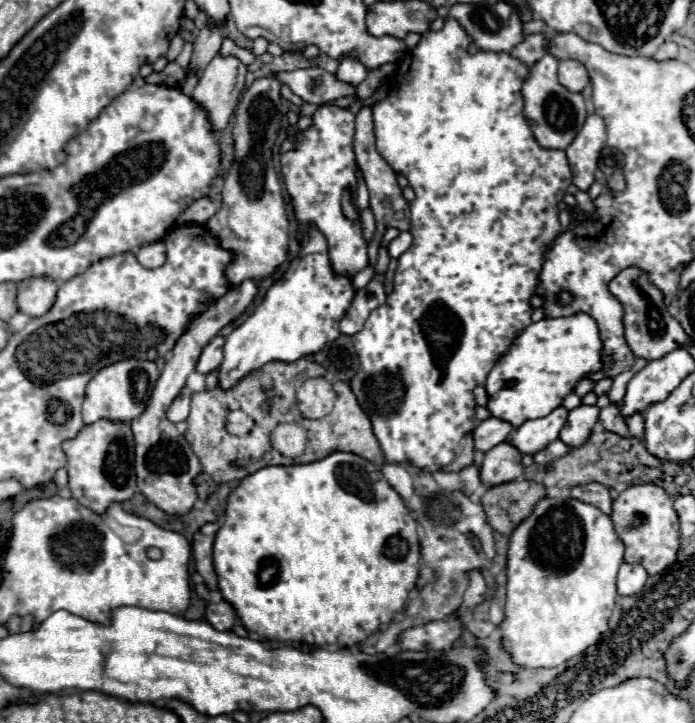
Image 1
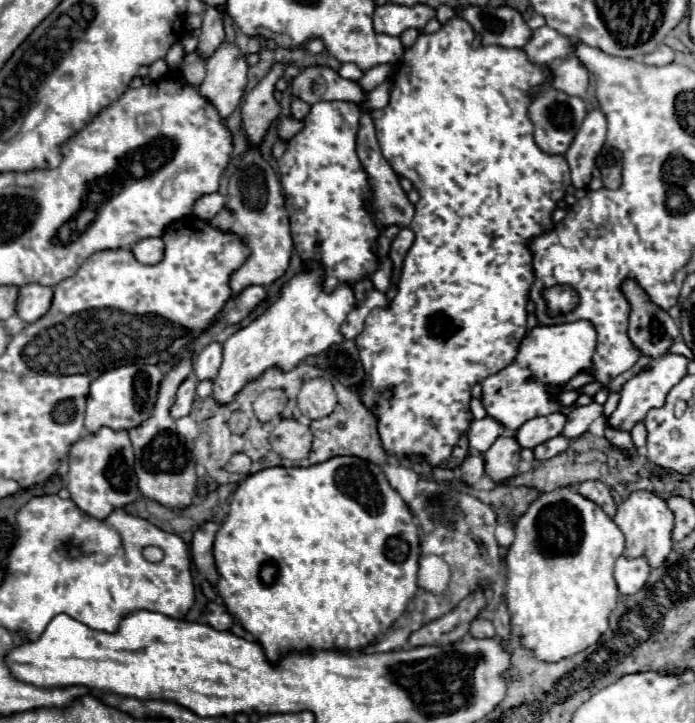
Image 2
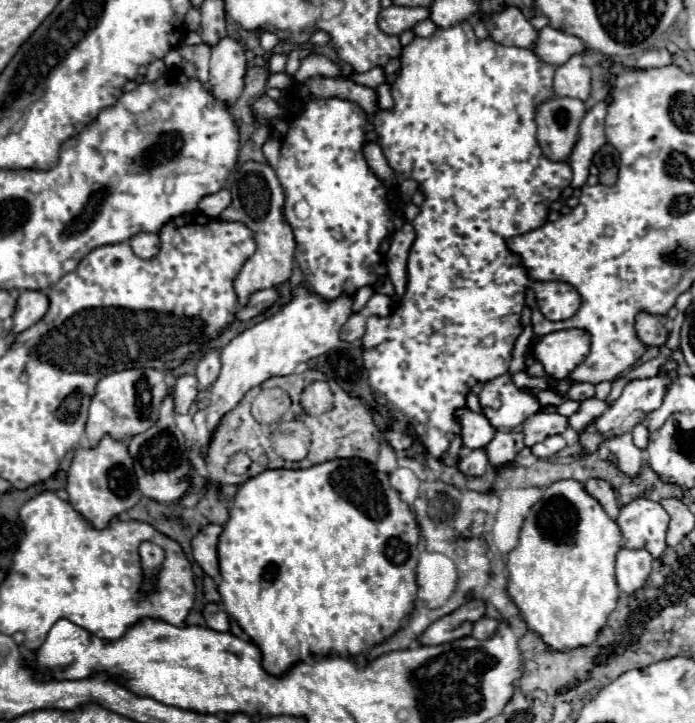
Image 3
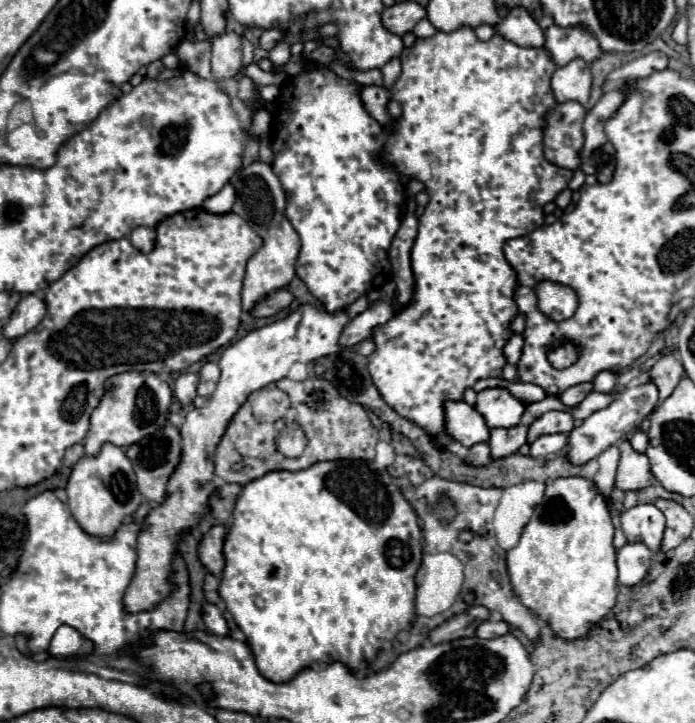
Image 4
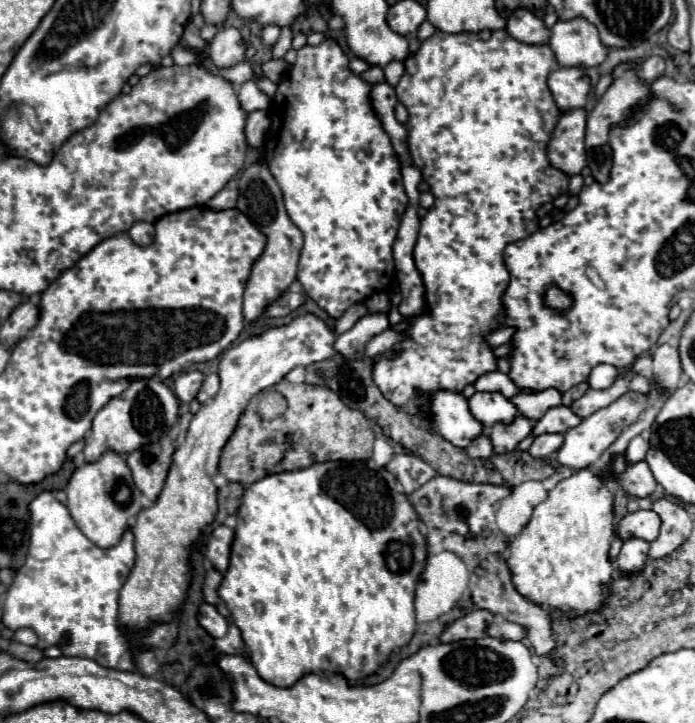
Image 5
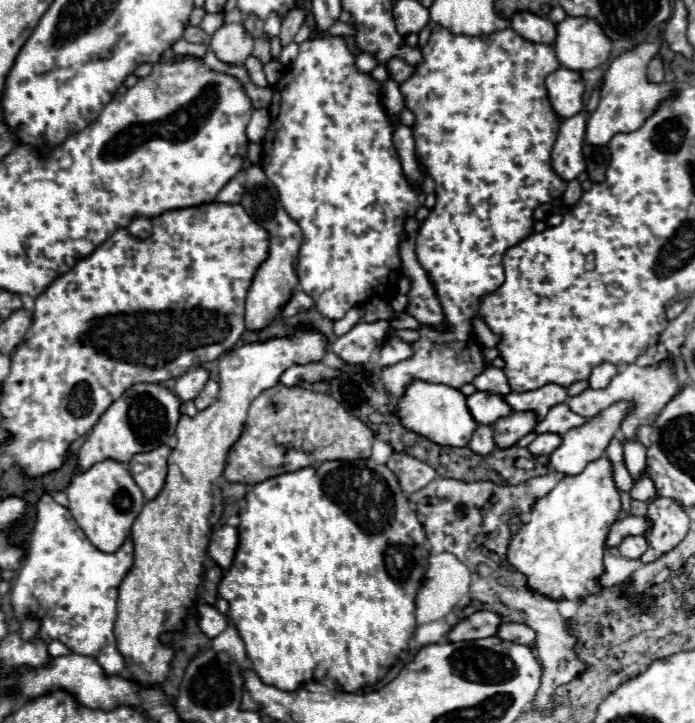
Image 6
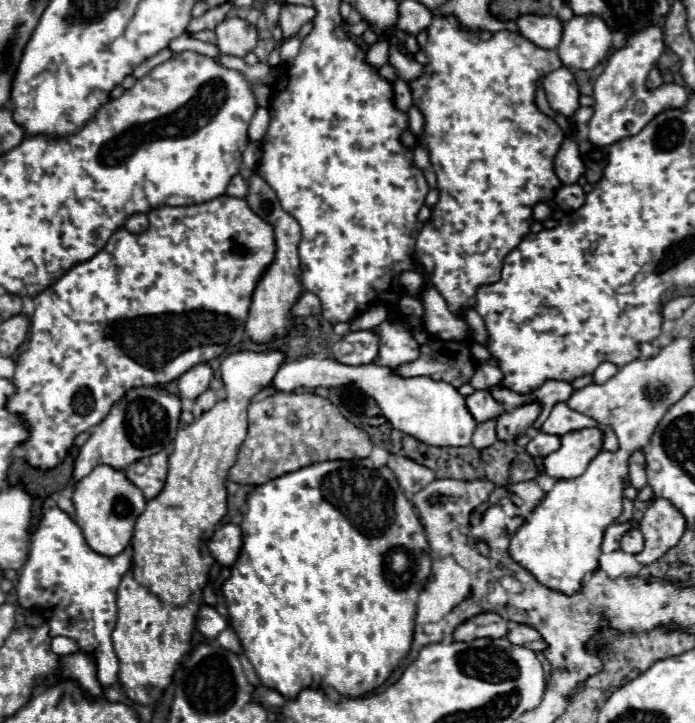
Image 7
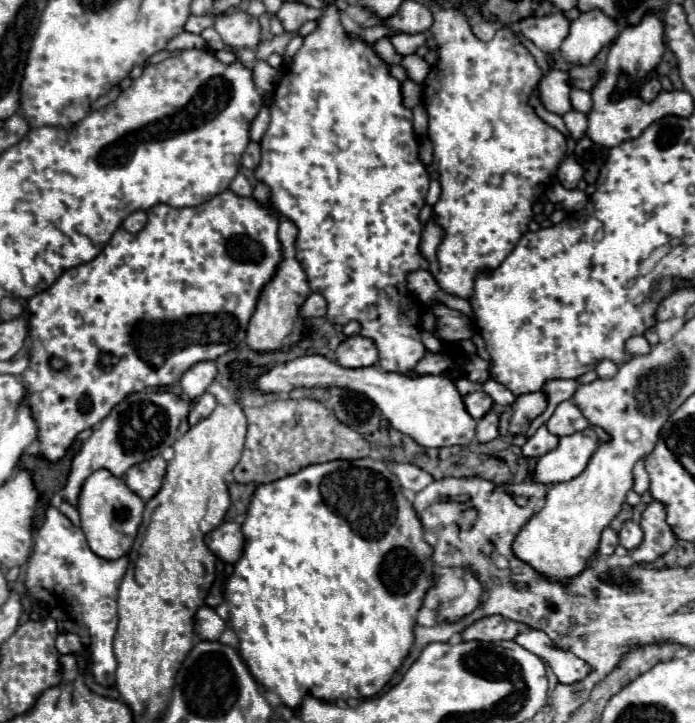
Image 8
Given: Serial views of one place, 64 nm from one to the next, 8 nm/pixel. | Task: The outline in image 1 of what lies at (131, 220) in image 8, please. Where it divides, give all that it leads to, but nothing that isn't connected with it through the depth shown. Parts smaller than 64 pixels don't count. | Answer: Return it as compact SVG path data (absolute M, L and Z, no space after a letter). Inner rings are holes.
M158 240L158 242L152 242L152 244L140 246L140 248L136 250L136 258L138 258L138 262L140 262L144 268L158 268L158 266L162 266L164 260L166 260L164 242Z

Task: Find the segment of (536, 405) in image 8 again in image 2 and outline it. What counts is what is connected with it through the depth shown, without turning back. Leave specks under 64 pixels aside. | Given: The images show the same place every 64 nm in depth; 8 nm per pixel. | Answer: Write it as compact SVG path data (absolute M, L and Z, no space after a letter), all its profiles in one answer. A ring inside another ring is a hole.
M500 436L488 452L484 452L484 472L500 484L500 480L508 480L508 476L520 474L520 446L514 438Z

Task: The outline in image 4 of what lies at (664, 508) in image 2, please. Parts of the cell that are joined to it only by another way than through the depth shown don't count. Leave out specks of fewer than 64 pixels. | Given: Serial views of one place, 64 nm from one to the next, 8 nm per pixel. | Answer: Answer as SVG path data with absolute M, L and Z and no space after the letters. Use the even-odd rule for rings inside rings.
M636 504L620 514L622 532L626 542L642 542L652 552L660 550L660 540L664 534L664 514L654 504Z

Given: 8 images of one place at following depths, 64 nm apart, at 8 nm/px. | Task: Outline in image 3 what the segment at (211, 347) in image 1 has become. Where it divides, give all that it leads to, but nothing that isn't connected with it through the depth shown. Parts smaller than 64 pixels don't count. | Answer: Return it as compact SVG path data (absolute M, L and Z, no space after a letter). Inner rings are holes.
M208 350L196 364L196 378L198 378L198 388L206 390L214 384L214 380L220 374L220 354L218 350Z

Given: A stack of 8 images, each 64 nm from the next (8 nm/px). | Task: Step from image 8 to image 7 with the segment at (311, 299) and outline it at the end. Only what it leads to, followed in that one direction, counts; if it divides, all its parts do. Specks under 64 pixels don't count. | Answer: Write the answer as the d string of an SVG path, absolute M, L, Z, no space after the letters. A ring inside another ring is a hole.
M302 292L302 296L292 306L292 316L310 316L320 314L320 300L312 292Z

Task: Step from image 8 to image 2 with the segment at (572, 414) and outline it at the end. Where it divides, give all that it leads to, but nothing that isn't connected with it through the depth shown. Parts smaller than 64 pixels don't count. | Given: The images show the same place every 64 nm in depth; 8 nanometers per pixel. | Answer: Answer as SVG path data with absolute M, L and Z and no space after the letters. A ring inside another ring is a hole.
M562 412L548 414L548 416L538 416L538 418L532 418L532 420L524 422L516 430L514 438L522 448L534 450L538 444L544 444L546 440L550 440L554 436L560 436L564 424L566 424L566 416Z

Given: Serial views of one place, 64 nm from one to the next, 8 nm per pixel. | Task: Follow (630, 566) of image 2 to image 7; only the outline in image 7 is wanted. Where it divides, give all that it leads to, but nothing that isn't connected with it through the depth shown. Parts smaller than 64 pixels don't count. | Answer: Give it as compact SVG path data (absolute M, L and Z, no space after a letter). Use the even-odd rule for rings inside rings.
M630 530L624 534L624 538L620 540L620 550L628 552L628 554L638 554L644 548L644 536L640 530Z

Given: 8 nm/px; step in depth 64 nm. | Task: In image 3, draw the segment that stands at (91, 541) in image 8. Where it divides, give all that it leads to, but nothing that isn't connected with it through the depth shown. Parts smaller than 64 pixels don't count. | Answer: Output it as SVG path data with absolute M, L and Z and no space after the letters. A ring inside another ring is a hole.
M104 436L96 446L84 448L78 446L74 450L74 458L68 470L68 486L70 504L96 528L108 526L108 522L122 512L130 510L140 500L140 490L136 484L136 474L132 468L132 456L124 440L112 440L112 436Z

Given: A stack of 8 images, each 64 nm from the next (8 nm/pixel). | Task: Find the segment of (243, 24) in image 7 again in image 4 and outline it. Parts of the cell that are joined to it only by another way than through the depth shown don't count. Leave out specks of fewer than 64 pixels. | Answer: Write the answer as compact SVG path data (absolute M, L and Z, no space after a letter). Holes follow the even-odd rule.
M224 32L212 40L212 74L216 82L232 80L242 68L242 42L234 32Z

